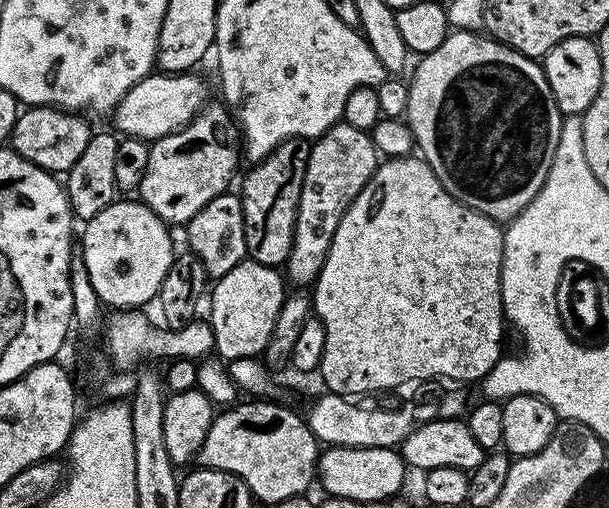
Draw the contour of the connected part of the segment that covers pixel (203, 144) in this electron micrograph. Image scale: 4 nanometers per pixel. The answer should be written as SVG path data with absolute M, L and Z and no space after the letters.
M218 105L204 106L188 126L182 126L177 132L164 138L156 138L150 143L151 151L145 168L145 176L141 180L137 194L162 222L172 227L179 225L182 227L191 222L193 216L197 216L197 212L201 212L201 208L209 204L209 200L224 193L230 187L227 185L230 184L239 162L241 163L241 135L238 125L226 105Z

